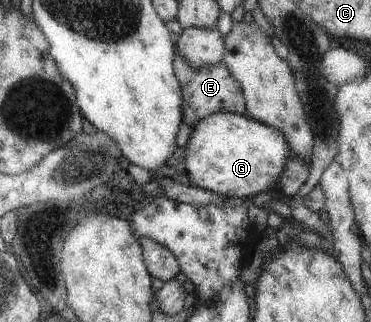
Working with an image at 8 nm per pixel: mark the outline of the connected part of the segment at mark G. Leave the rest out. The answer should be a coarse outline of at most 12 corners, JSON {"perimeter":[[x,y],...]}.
{"perimeter":[[216,112],[180,165],[225,198],[270,190],[291,155],[275,127]]}

